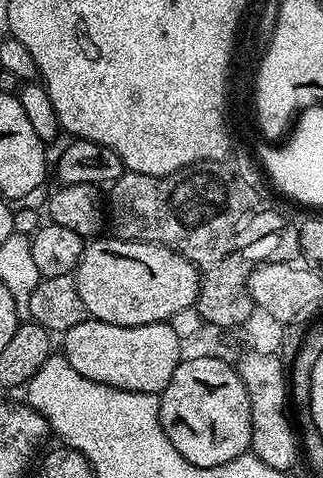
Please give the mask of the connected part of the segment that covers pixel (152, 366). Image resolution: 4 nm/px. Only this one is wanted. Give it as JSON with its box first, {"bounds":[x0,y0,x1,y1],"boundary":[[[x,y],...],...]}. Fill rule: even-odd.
{"bounds":[62,320,181,394],"boundary":[[[88,320],[77,324],[77,328],[69,328],[62,342],[69,364],[73,364],[81,376],[118,390],[159,394],[167,387],[181,361],[181,339],[167,322],[118,326]]]}

